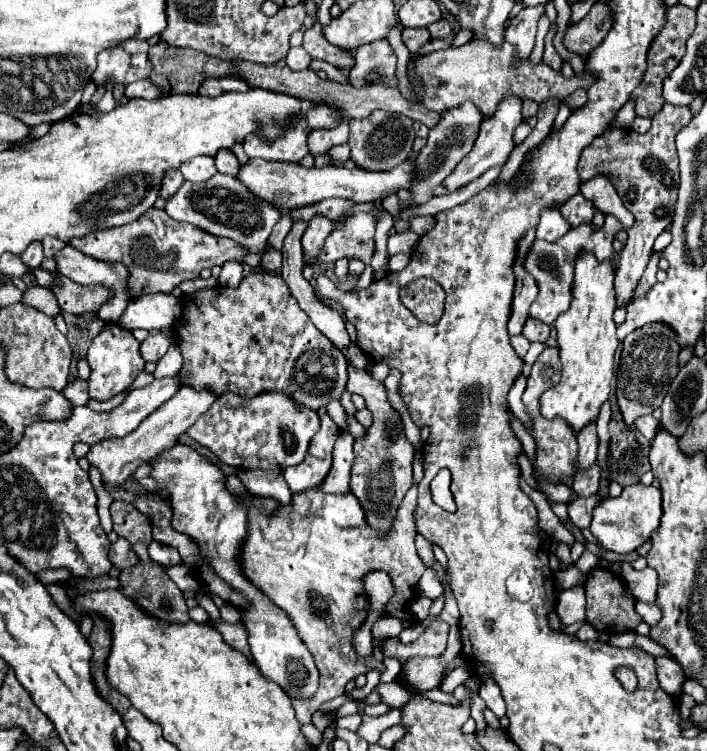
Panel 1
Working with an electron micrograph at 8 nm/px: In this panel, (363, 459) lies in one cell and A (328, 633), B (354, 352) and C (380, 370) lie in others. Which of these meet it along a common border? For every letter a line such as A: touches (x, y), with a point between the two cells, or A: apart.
A: touches (365, 514)
B: touches (355, 367)
C: touches (372, 376)

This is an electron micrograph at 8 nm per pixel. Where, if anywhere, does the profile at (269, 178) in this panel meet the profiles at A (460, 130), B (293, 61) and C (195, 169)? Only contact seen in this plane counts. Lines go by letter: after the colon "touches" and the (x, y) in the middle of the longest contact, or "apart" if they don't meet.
A: touches (414, 173)
B: apart
C: apart

